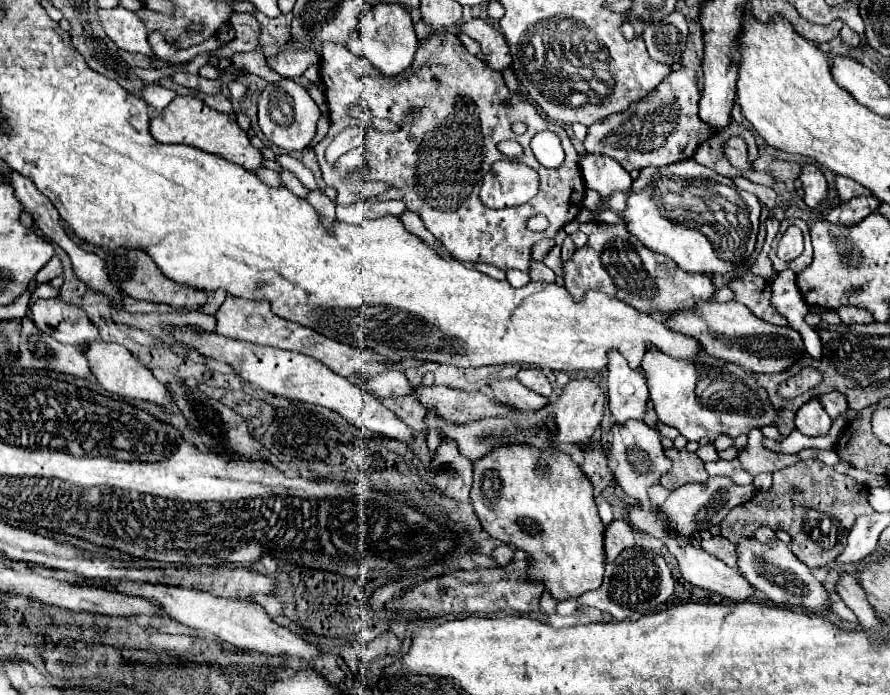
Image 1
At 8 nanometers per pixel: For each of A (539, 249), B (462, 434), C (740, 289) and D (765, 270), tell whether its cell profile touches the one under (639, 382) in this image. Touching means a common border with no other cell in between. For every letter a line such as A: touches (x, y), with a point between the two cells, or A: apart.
A: apart
B: touches (606, 398)
C: apart
D: apart

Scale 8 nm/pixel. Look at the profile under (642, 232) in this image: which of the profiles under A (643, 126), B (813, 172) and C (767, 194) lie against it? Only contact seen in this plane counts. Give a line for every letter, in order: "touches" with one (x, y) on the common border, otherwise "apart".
A: touches (666, 165)
B: apart
C: touches (750, 193)

